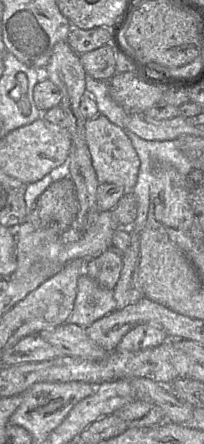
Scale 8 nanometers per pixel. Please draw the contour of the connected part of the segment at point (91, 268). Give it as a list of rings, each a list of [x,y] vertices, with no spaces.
[[[113,249],[86,263],[86,274],[108,290],[114,290],[116,287],[122,269],[123,254]]]

